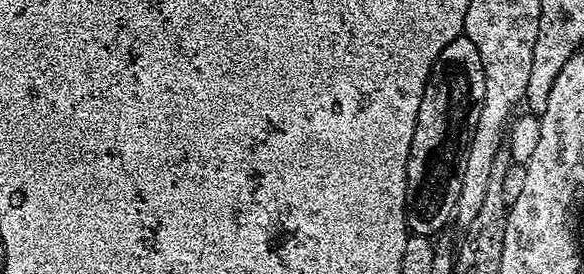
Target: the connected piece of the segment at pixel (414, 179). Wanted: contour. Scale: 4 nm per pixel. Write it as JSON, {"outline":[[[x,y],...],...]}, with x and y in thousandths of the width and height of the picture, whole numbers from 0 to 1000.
{"outline":[[[789,124],[776,150],[769,150],[769,164],[762,164],[762,179],[755,179],[755,193],[738,255],[738,277],[731,288],[728,339],[721,354],[721,398],[714,412],[714,456],[707,471],[707,515],[704,518],[704,555],[697,591],[697,839],[702,854],[745,865],[745,854],[765,810],[774,810],[779,752],[783,748],[783,719],[789,719],[789,646],[796,646],[796,588],[803,573],[803,515],[810,515],[810,471],[817,471],[817,442],[824,431],[824,383],[829,369],[830,252],[824,237],[824,193],[817,193],[817,164],[810,164],[810,150],[803,150],[800,128]]]}

